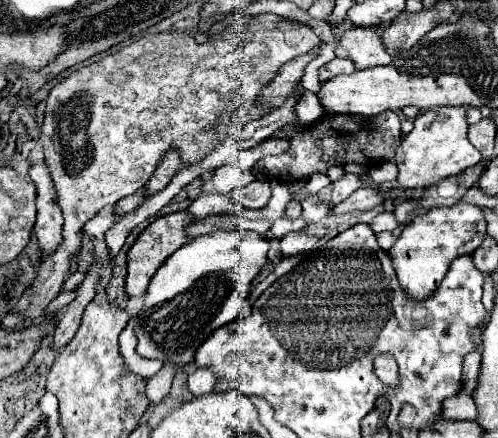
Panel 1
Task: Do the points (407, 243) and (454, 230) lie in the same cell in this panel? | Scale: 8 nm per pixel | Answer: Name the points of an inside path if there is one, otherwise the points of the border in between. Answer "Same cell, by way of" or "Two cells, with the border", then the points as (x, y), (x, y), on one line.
Same cell, by way of (418, 242)

